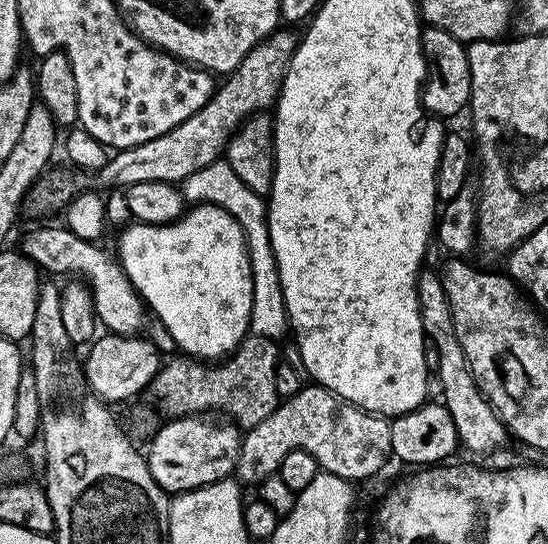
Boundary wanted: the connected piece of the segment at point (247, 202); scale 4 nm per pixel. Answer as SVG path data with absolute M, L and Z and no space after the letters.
M217 161L198 169L198 173L190 173L182 184L182 194L189 204L213 203L226 213L230 213L244 230L248 242L248 256L252 266L252 322L250 331L253 335L261 335L273 341L290 331L286 301L282 297L282 285L278 281L278 265L274 257L274 249L270 245L268 232L268 205L265 196L254 193L234 169L230 169L227 161Z

